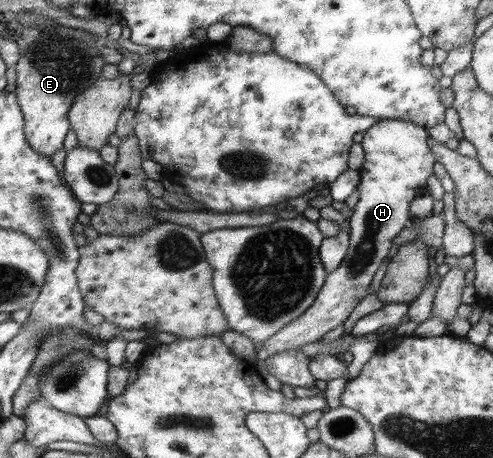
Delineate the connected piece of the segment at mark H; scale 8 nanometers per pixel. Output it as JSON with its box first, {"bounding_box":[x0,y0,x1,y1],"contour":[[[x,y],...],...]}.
{"bounding_box":[256,119,434,360],"contour":[[[385,119],[363,132],[362,139],[364,161],[358,169],[358,201],[348,219],[350,233],[345,255],[334,270],[326,273],[317,297],[300,317],[261,341],[262,348],[256,351],[256,359],[267,360],[269,355],[315,343],[327,331],[345,323],[357,303],[370,291],[369,283],[387,255],[393,237],[409,226],[411,201],[426,193],[426,181],[432,174],[434,157],[427,145],[425,130],[407,121]]]}

